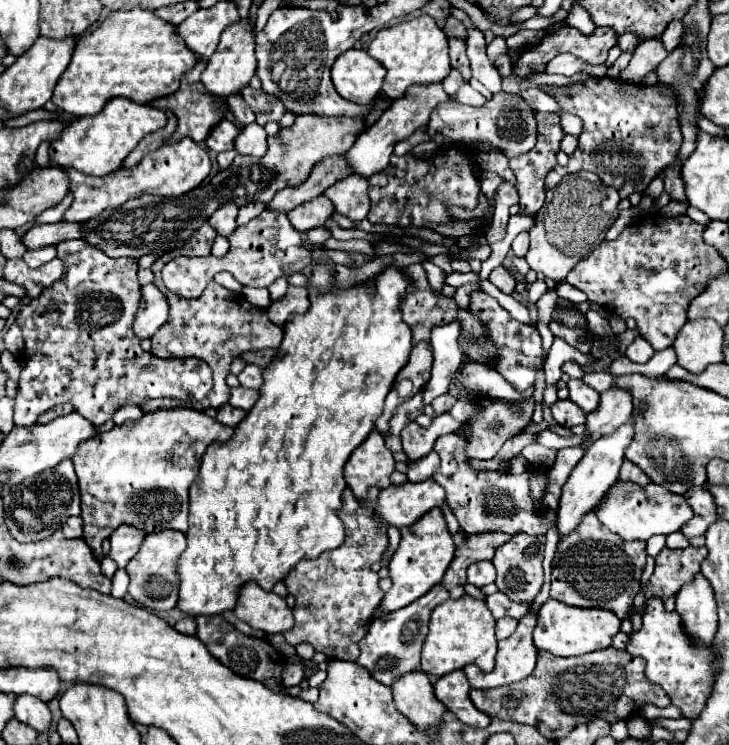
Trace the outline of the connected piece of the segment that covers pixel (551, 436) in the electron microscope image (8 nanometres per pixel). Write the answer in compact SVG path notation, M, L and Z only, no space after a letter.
M546 430L539 433L536 443L558 451L563 448L579 446L588 437L589 434L587 433L579 435L574 434L570 437L562 437L550 430Z

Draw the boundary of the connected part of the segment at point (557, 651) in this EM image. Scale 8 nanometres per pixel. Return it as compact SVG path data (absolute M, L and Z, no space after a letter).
M548 598L538 612L538 622L534 626L532 638L538 650L548 650L554 656L582 656L610 646L612 636L618 630L620 620L614 612L606 612L600 608L574 608L554 598Z

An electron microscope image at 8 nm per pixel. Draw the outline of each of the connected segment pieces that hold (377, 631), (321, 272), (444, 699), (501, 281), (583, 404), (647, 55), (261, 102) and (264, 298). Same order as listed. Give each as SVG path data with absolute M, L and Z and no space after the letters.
M436 586L434 590L430 590L430 594L422 596L422 600L408 604L408 608L394 610L386 618L374 620L370 626L370 632L362 638L360 656L356 662L360 666L364 666L384 686L392 686L396 678L400 678L412 670L418 670L420 668L420 650L422 650L422 644L424 644L424 638L428 632L430 612L444 600L448 600L446 590L442 586Z
M318 262L318 264L314 264L312 274L308 276L308 286L306 288L308 288L308 294L310 294L310 310L304 312L304 314L290 314L288 322L284 324L284 328L282 328L284 338L282 338L282 344L278 348L278 354L262 370L264 384L258 390L260 392L258 404L254 404L254 408L246 414L246 418L234 428L234 436L228 442L212 442L206 448L206 452L202 456L200 472L198 472L194 484L190 486L190 512L188 512L190 528L186 532L188 548L182 552L182 556L178 560L178 576L180 576L178 608L184 610L190 616L198 616L198 614L212 616L212 614L220 614L224 610L232 610L234 604L236 604L238 588L244 582L254 580L264 590L272 590L272 586L278 580L284 580L286 574L302 558L318 558L322 552L334 550L334 548L338 548L338 544L342 544L342 540L344 540L344 522L340 518L340 508L342 508L342 494L344 494L344 490L348 486L346 480L344 480L342 468L344 468L346 460L350 458L350 454L354 452L354 448L358 448L368 438L368 434L374 430L374 420L384 410L384 398L390 392L396 374L408 364L408 358L410 358L410 352L412 352L412 330L402 320L400 306L402 306L404 298L416 290L416 286L410 280L410 276L406 276L398 266L390 264L380 274L370 278L368 282L354 284L354 286L342 290L342 288L336 286L336 274L332 270L332 264Z
M450 672L442 678L438 678L438 682L434 684L434 694L436 698L458 716L458 720L462 720L468 726L476 726L476 728L486 728L490 724L490 718L482 712L476 710L476 706L470 702L470 684L464 676L464 672Z
M502 266L494 268L494 270L490 272L488 280L490 280L496 288L500 288L504 294L512 294L512 292L514 292L514 284L516 284L516 280L514 280Z
M568 380L568 390L570 390L568 398L574 404L578 404L586 414L598 406L598 392L584 384L582 380Z
M644 40L632 54L630 64L620 72L620 80L626 84L642 84L644 76L658 68L658 64L668 56L662 40Z
M248 86L246 92L242 92L242 98L256 114L256 122L260 126L264 126L266 122L278 122L284 116L282 104L278 104L278 100L274 100L274 96L268 96L262 90L254 90Z
M246 286L242 290L242 294L244 294L244 298L250 304L254 304L258 308L268 308L270 306L270 296L268 296L268 290L266 288L250 288L250 286Z

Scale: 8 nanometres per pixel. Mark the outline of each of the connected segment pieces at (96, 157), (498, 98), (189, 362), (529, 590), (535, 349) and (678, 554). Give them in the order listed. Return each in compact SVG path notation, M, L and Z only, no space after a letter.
M110 98L102 112L96 116L82 116L72 120L50 144L50 160L60 168L74 168L88 176L106 176L122 166L122 160L130 150L150 132L156 132L166 126L166 114L162 110L150 108L148 104L134 104L126 98Z
M498 92L494 94L484 106L464 106L454 102L452 98L438 104L430 116L430 122L426 126L430 140L434 140L436 134L442 134L444 138L452 142L462 142L470 146L494 146L502 150L506 156L518 156L522 152L528 152L528 148L534 146L536 140L536 128L534 128L534 110L522 100L518 94L506 94Z
M64 240L56 244L58 258L64 262L64 274L58 284L52 284L38 296L22 306L16 322L24 334L24 368L18 382L14 422L30 426L36 418L62 402L72 402L74 410L90 418L96 426L112 418L124 404L142 404L152 398L174 398L200 402L212 390L212 372L200 358L162 360L140 348L140 338L134 334L132 324L140 304L140 284L136 280L136 260L114 260L90 248L84 240Z
M516 534L512 540L504 542L496 548L496 554L492 558L498 578L496 586L502 594L506 594L512 602L520 604L532 604L538 596L542 584L544 584L544 572L542 572L542 554L544 554L544 536L530 536L530 534Z
M472 292L470 294L470 312L484 324L486 336L478 340L478 346L492 346L498 354L492 360L492 364L486 364L488 368L494 368L500 372L518 392L524 392L534 386L538 370L542 370L544 364L544 348L542 348L542 338L536 330L536 326L526 326L518 320L514 320L494 298L482 294L482 292Z
M688 546L684 550L664 548L656 556L656 568L646 588L646 598L658 596L664 600L668 596L676 596L684 584L692 582L694 576L700 574L700 562L706 556L708 556L706 548L694 546Z

